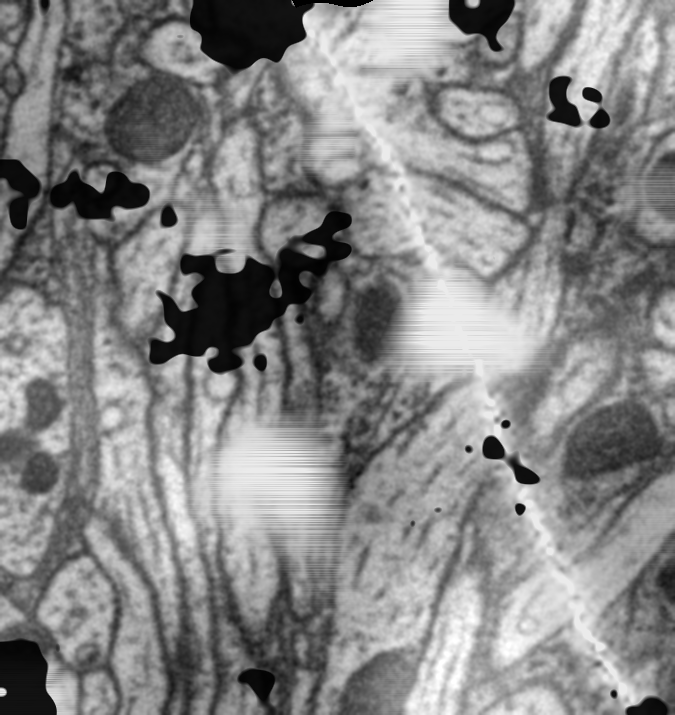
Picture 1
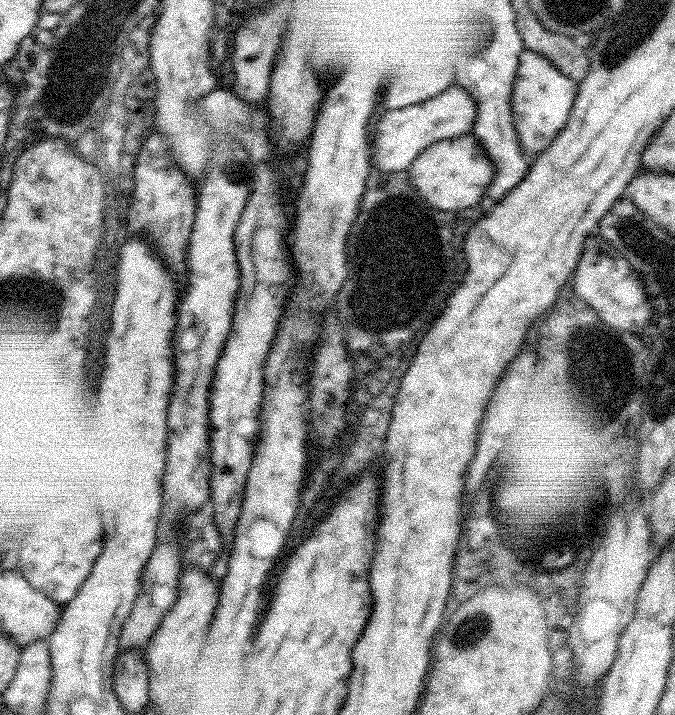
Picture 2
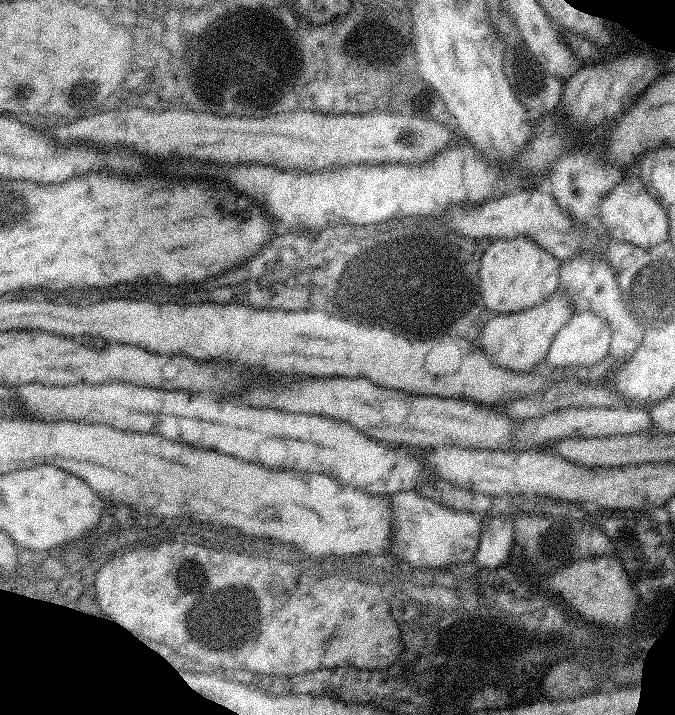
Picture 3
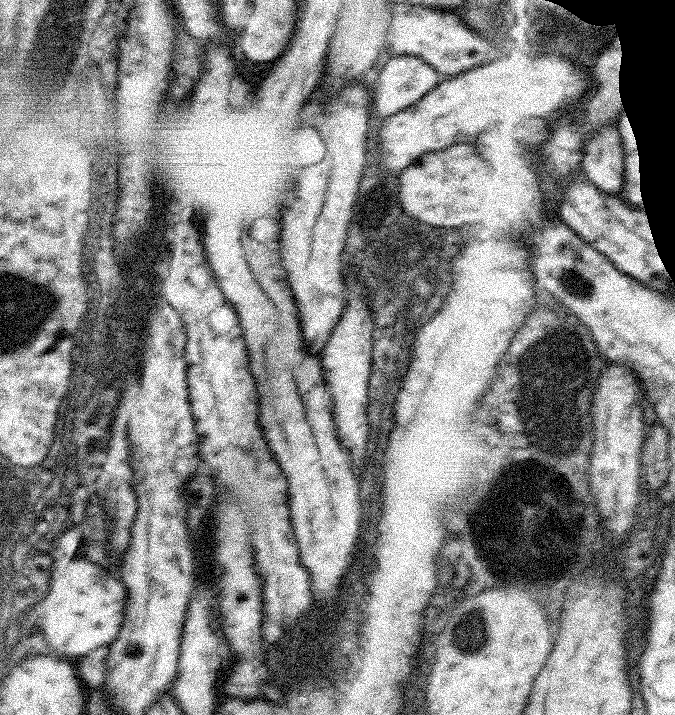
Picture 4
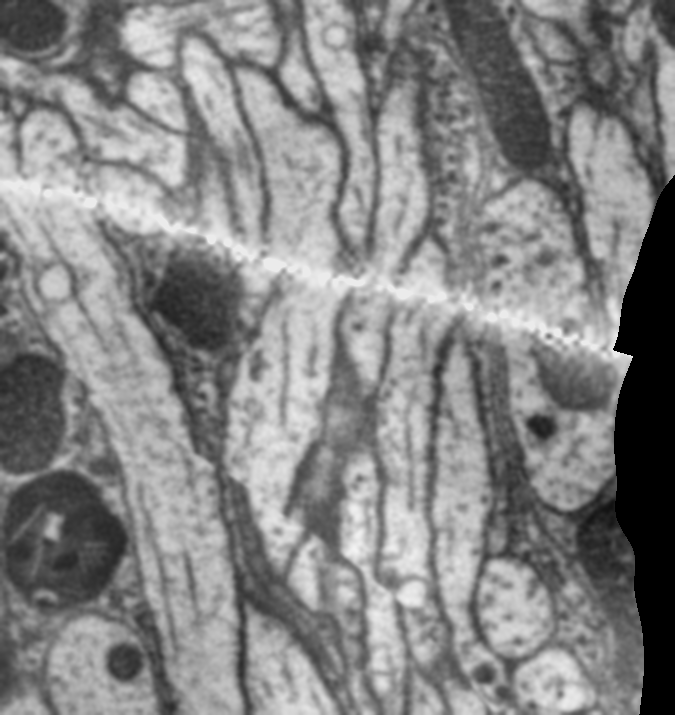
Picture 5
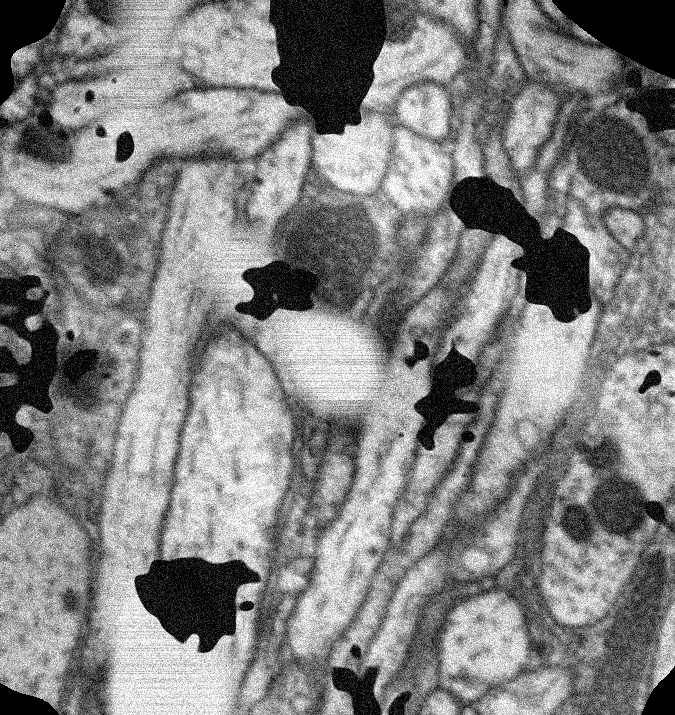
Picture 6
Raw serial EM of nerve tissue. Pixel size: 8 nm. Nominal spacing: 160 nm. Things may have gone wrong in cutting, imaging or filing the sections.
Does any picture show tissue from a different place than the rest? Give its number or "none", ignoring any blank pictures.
none

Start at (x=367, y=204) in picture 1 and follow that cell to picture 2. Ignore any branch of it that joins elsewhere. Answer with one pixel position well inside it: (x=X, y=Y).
(x=453, y=175)

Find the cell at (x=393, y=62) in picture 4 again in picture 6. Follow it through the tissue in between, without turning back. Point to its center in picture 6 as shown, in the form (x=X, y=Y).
(x=425, y=109)

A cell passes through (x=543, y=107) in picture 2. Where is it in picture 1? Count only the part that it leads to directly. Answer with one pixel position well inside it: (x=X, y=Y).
(x=475, y=113)

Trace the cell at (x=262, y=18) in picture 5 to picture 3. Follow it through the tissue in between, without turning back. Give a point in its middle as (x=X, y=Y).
(x=668, y=357)

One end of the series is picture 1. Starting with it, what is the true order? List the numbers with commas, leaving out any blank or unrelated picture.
1, 6, 3, 2, 5, 4

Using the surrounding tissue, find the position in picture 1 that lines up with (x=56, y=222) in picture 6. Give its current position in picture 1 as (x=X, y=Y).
(x=651, y=421)

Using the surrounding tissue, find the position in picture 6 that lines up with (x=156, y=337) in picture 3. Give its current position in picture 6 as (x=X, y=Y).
(x=336, y=510)

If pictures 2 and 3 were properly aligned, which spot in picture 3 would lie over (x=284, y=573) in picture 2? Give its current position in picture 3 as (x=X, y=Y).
(x=86, y=287)

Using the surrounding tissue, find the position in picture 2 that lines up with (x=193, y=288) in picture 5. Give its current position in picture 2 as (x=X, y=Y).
(x=405, y=254)

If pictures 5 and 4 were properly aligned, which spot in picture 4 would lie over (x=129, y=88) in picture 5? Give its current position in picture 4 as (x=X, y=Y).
(x=422, y=80)

